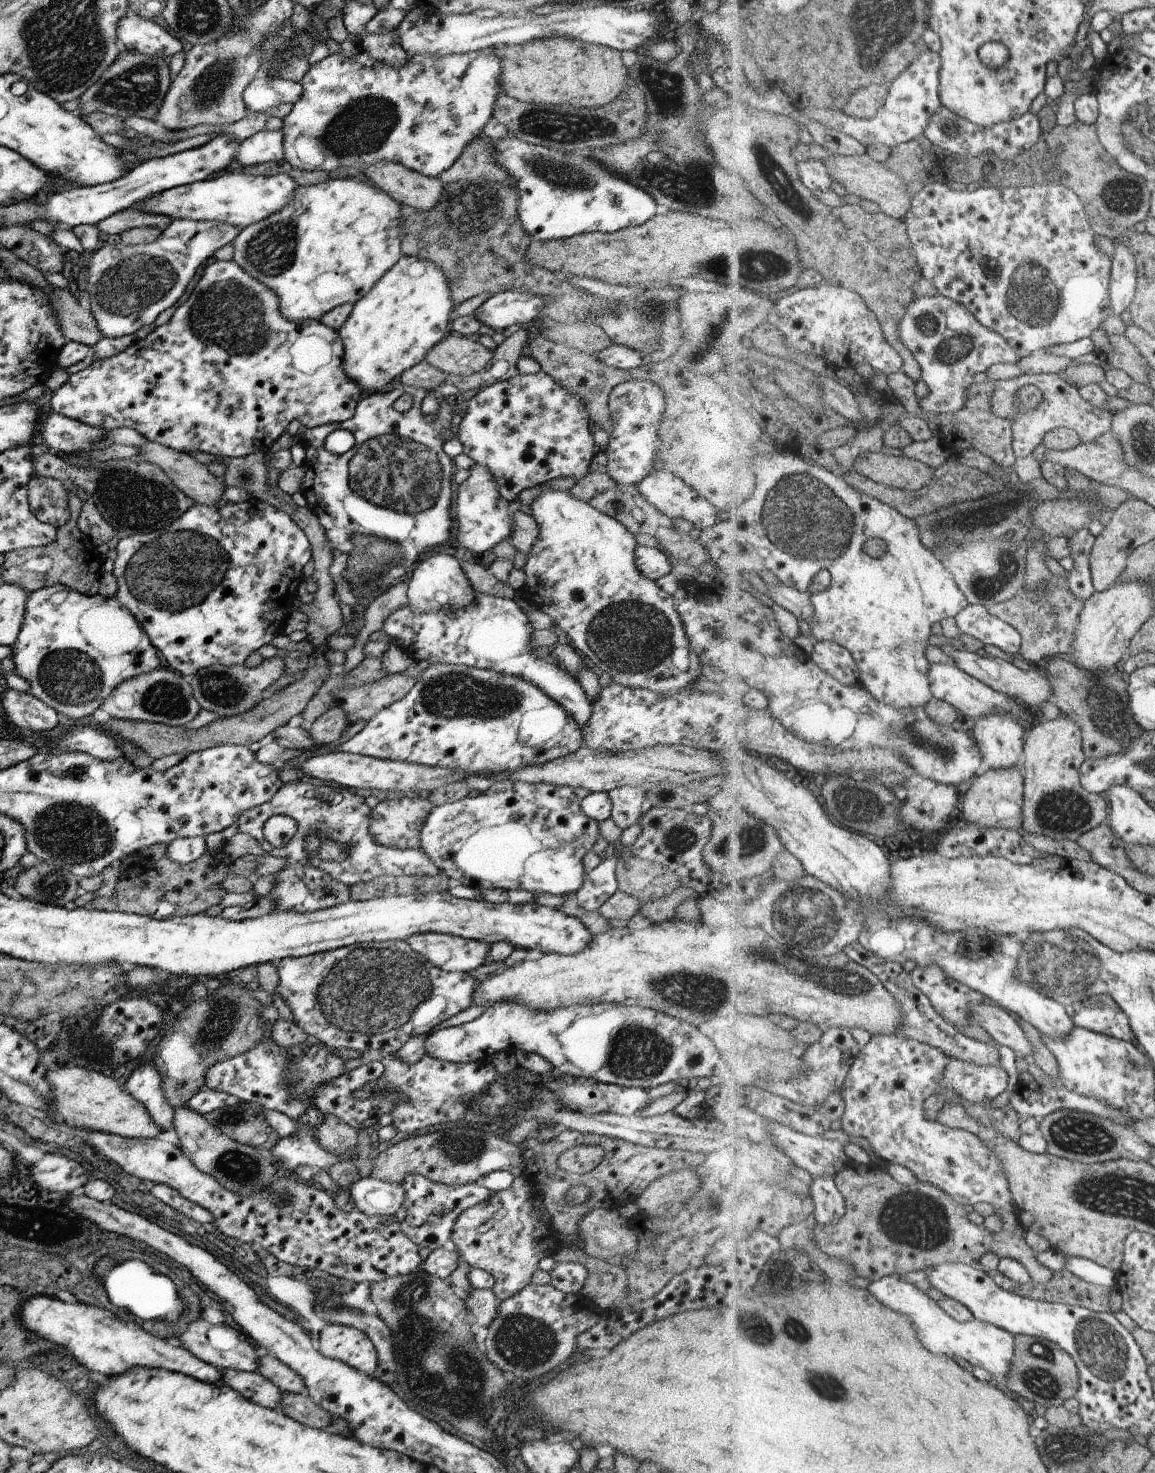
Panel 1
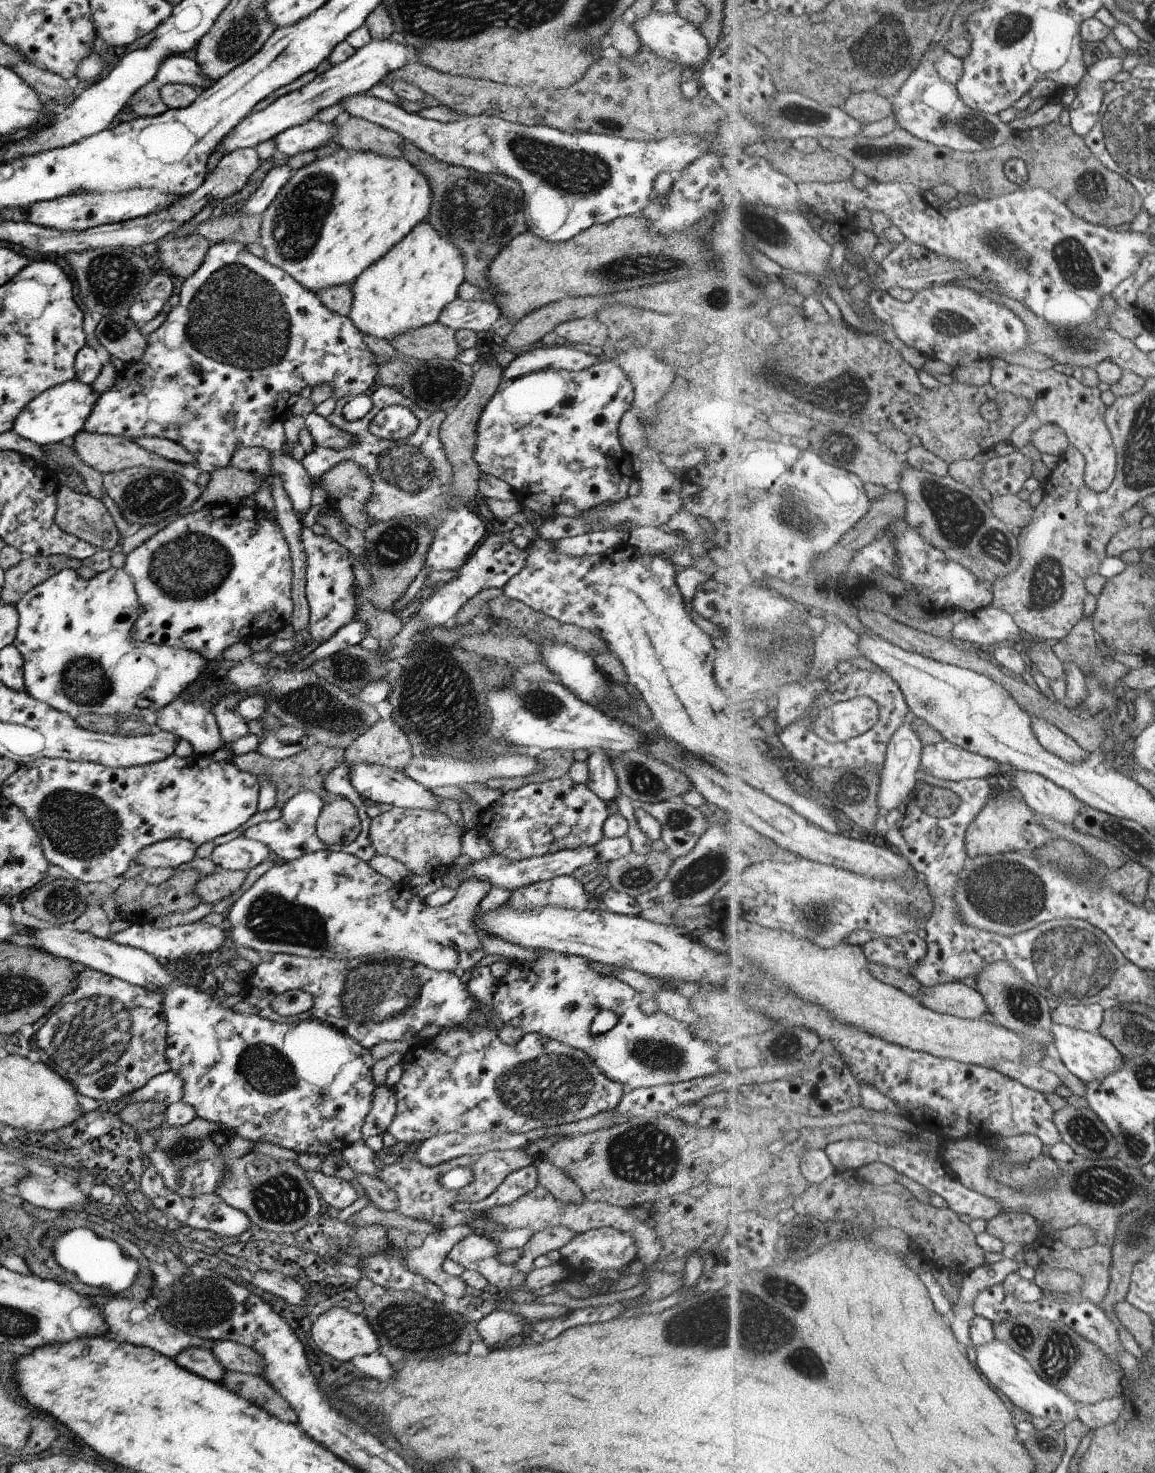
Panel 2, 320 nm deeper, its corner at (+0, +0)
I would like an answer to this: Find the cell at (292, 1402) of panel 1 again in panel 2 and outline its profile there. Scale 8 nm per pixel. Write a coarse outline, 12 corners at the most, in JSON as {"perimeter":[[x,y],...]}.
{"perimeter":[[225,1370],[218,1382],[283,1422],[297,1420],[262,1376]]}

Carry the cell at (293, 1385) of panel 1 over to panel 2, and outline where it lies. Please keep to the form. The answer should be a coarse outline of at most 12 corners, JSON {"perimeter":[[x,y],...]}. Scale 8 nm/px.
{"perimeter":[[221,1340],[209,1350],[227,1371],[262,1376],[261,1357]]}

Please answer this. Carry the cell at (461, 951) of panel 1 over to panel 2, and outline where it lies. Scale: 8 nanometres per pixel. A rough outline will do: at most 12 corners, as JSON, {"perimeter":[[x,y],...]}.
{"perimeter":[[343,852],[261,874],[225,912],[259,954],[485,956],[465,880],[431,908]]}

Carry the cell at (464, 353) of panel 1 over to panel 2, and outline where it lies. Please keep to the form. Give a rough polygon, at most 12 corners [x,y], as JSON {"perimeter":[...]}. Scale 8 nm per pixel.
{"perimeter":[[435,322],[388,342],[415,360],[455,360],[455,331]]}

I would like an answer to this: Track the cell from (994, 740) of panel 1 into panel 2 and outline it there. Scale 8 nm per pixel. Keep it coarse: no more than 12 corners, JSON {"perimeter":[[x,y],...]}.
{"perimeter":[[1008,769],[1038,815],[1074,824],[1084,804],[1037,772]]}

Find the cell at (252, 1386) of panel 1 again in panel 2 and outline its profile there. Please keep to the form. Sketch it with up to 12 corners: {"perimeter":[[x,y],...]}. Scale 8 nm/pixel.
{"perimeter":[[209,1348],[181,1349],[177,1366],[213,1382],[225,1369]]}

